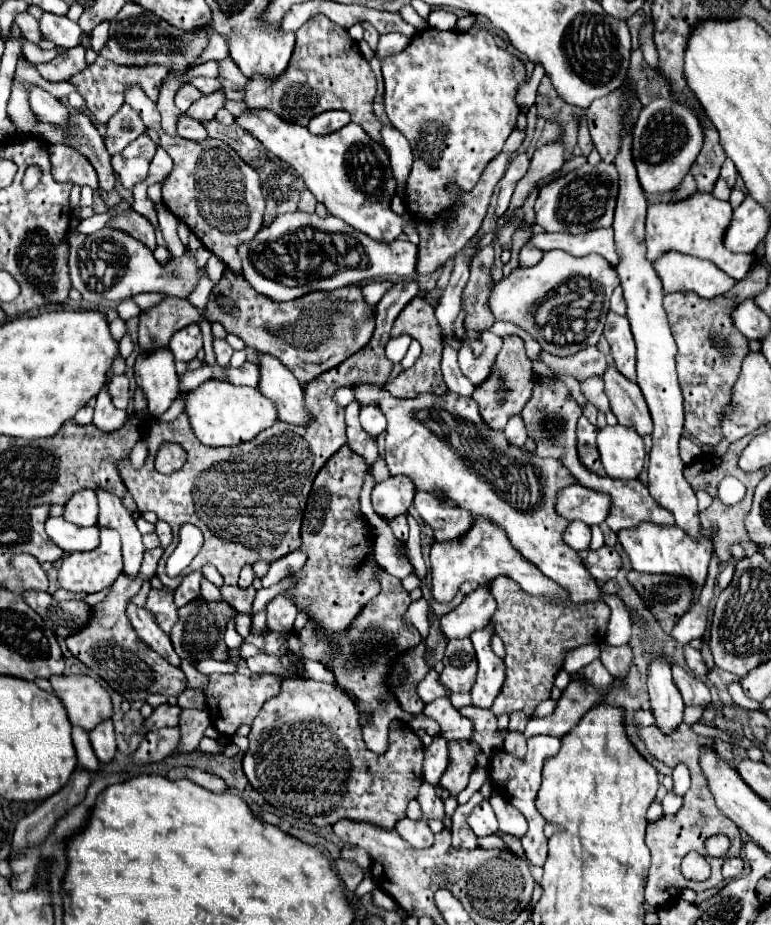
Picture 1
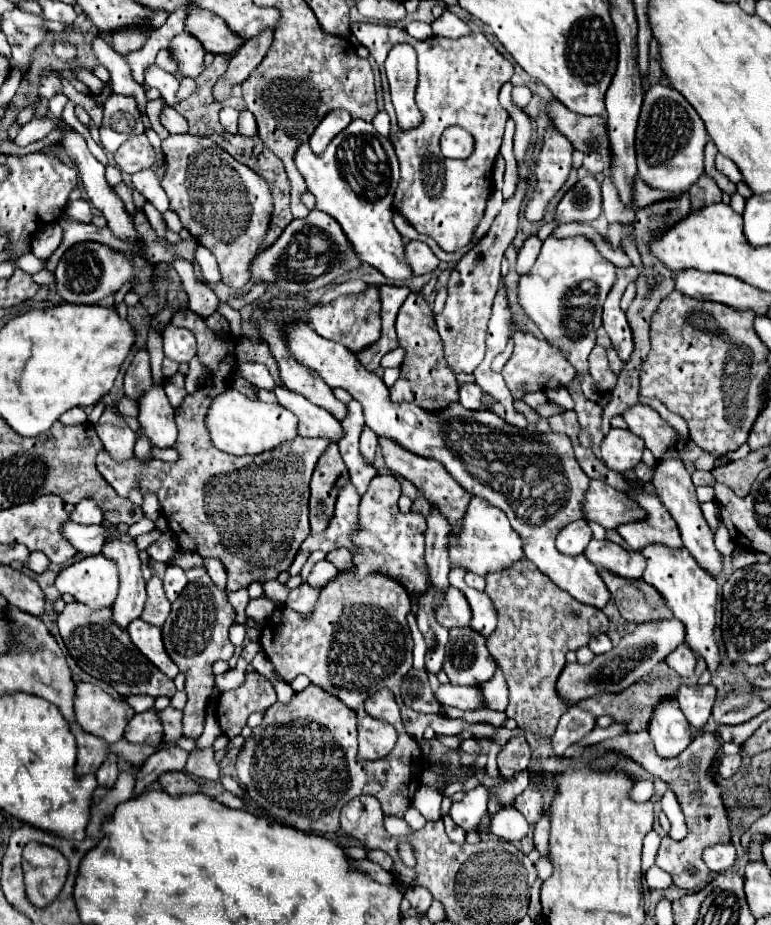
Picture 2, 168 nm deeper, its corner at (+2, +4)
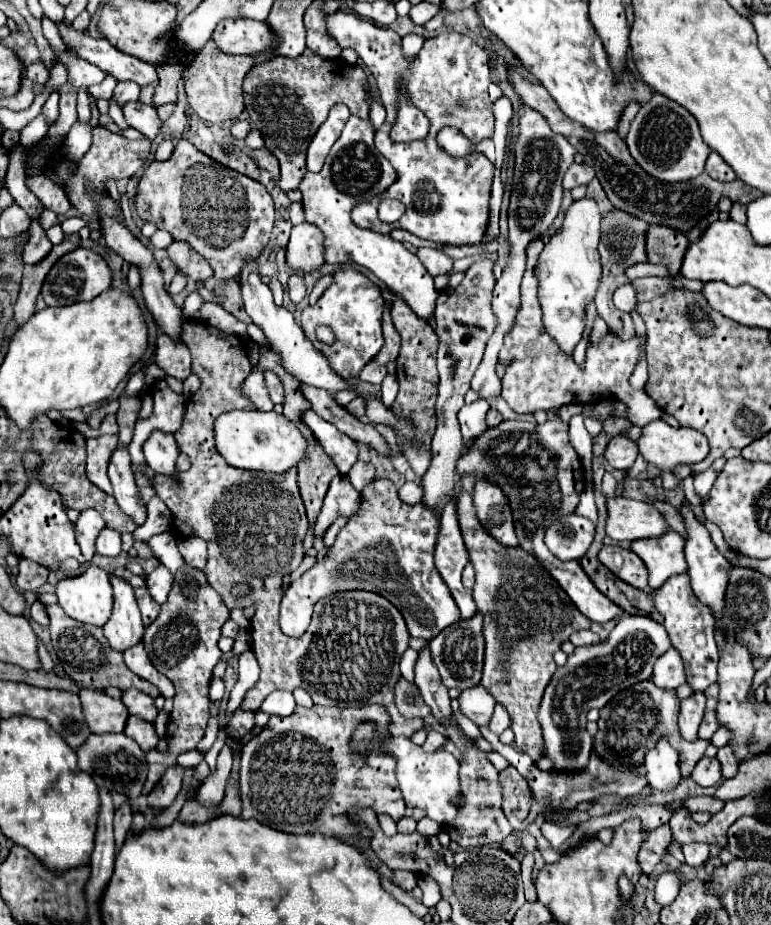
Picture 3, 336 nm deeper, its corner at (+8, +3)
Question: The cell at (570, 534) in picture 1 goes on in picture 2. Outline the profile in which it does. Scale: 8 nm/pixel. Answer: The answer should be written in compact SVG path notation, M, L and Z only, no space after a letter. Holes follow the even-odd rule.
M575 520L557 534L557 550L567 556L577 556L583 554L589 540L591 540L591 528L587 520Z

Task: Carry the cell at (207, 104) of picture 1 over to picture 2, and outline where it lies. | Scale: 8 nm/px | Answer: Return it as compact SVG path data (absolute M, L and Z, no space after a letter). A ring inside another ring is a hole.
M263 30L261 34L257 34L255 38L251 38L249 42L245 42L235 56L229 62L227 74L217 82L213 96L217 102L223 102L229 98L229 90L233 84L241 84L257 66L259 62L265 58L269 46L273 42L273 30Z

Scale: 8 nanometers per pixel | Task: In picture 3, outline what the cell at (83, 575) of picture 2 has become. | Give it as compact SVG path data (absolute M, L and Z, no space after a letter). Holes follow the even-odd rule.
M89 565L85 573L77 575L77 577L65 577L57 583L57 597L59 597L59 605L65 609L65 613L73 619L79 619L83 623L93 623L93 625L105 625L105 621L111 615L111 607L113 607L113 591L111 591L111 583L109 583L109 575L105 569L97 567L97 565Z

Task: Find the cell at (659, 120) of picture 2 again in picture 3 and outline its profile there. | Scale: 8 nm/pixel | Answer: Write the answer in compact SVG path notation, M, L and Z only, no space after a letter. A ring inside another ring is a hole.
M653 93L649 103L643 103L635 119L631 121L627 139L625 139L633 159L655 179L665 183L679 183L695 179L703 173L705 159L709 155L709 147L701 139L699 125L695 117L681 107L679 103Z

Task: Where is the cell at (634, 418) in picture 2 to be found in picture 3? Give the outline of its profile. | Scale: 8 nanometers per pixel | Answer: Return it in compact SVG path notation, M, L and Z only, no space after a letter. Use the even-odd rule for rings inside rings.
M655 419L647 425L641 427L641 437L639 437L639 453L643 455L643 459L649 463L649 465L655 465L659 467L663 473L663 487L665 489L671 489L671 487L677 486L677 479L671 475L671 469L677 467L677 465L683 465L683 463L699 463L707 457L709 453L709 445L707 445L707 437L699 431L693 431L693 429L685 429L685 427L671 427L667 425L663 419Z

